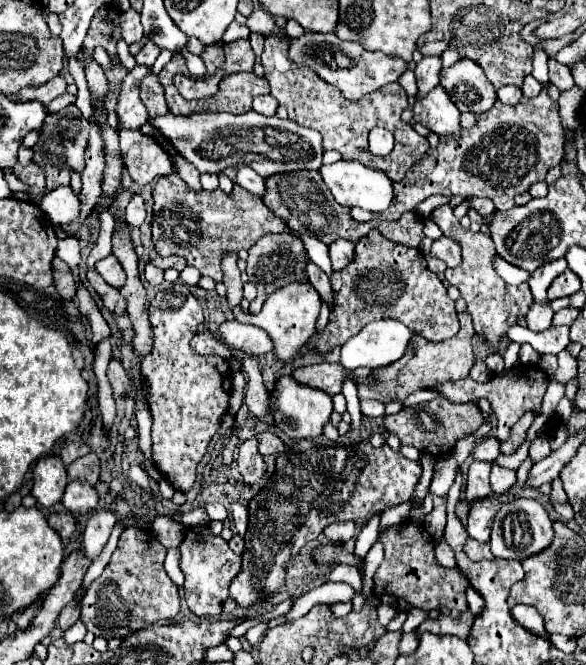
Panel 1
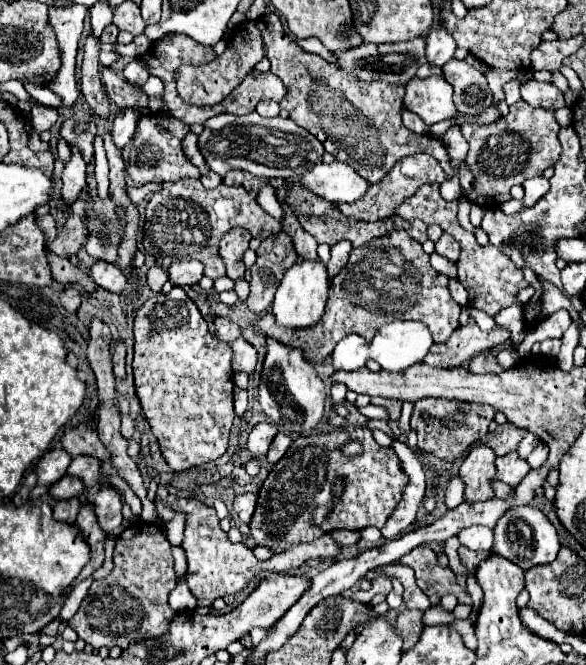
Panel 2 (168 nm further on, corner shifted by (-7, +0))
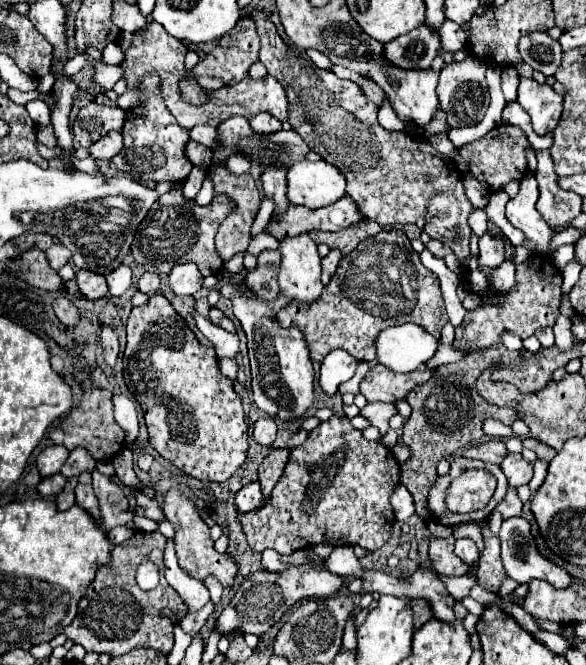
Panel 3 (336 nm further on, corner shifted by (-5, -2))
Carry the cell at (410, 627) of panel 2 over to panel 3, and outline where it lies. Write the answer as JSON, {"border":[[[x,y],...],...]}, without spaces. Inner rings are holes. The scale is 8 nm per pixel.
{"border":[[[411,600],[411,612],[413,612],[413,628],[419,630],[427,620],[431,620],[429,604],[425,600]]]}

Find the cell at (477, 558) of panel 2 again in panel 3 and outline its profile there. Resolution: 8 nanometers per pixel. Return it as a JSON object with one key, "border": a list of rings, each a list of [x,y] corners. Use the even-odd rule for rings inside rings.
{"border":[[[431,538],[429,544],[429,556],[433,562],[433,570],[437,574],[447,576],[465,576],[469,572],[469,566],[453,552],[455,538]]]}

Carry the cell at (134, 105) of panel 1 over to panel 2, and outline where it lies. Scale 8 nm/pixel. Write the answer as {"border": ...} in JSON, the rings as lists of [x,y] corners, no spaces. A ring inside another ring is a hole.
{"border":[[[123,110],[115,116],[115,122],[113,122],[113,128],[111,128],[111,136],[113,136],[113,144],[117,148],[123,148],[131,136],[135,134],[135,126],[137,126],[137,120],[139,116],[145,116],[149,114],[147,110]]]}

